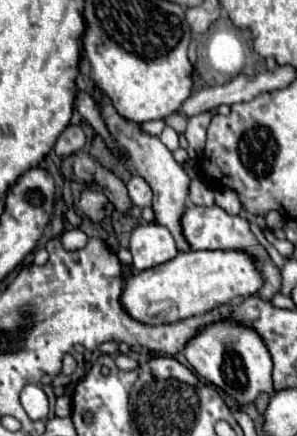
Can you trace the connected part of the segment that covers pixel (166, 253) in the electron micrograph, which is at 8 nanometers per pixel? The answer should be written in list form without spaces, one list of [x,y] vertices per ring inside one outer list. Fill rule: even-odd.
[[[150,222],[134,228],[130,238],[130,252],[134,258],[134,268],[146,270],[172,260],[178,254],[178,248],[166,226]]]

